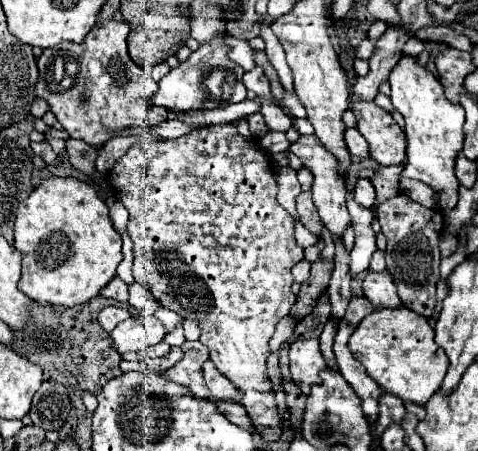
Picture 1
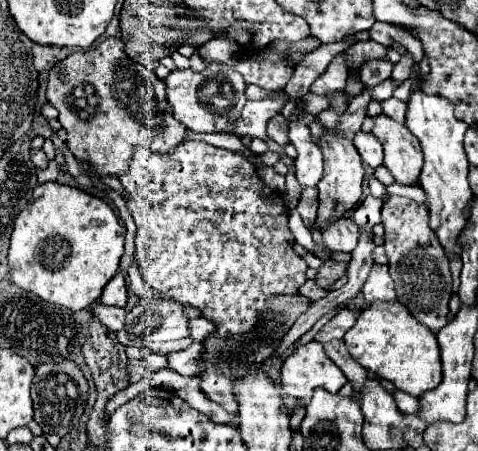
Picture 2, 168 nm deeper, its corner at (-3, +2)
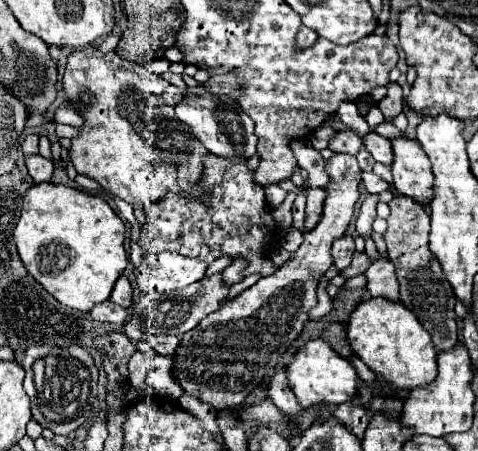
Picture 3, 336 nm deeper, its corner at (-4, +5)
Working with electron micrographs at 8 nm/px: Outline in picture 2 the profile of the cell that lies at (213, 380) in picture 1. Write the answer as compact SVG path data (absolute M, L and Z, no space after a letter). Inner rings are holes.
M193 344L183 352L169 354L169 368L181 372L183 376L193 376L205 370L205 360L203 360L203 344Z

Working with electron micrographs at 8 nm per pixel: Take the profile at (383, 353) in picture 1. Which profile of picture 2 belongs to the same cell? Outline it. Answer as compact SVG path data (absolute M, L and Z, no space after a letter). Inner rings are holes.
M397 300L369 304L345 334L345 344L349 354L365 370L393 382L397 390L411 396L421 396L421 392L433 390L441 382L441 350L435 334L425 324L413 320L413 314Z

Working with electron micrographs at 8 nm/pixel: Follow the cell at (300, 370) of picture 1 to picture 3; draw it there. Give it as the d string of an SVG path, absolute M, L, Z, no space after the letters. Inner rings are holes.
M316 339L308 341L288 365L288 385L294 391L298 405L302 409L308 409L316 403L328 403L328 405L342 405L350 401L356 395L358 389L358 375L348 359L340 357L326 345L326 341Z

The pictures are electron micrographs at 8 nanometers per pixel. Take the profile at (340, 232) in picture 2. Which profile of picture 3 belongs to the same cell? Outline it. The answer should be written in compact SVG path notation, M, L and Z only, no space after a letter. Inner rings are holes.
M340 237L338 241L334 241L332 245L332 257L334 257L334 267L338 269L338 273L342 273L354 255L354 239L352 237Z

